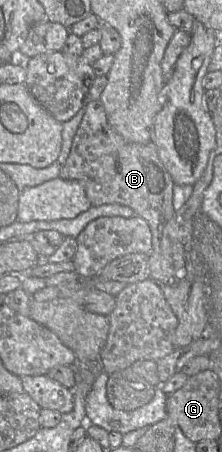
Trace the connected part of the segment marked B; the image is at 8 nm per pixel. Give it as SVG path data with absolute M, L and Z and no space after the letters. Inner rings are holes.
M101 100L85 104L86 112L73 138L70 154L62 165L60 177L78 181L85 188L92 206L119 203L131 207L136 215L143 217L151 230L152 250L149 254L150 278L160 286L176 286L205 277L205 265L194 246L192 220L185 219L185 208L175 210L173 206L174 180L159 157L154 142L146 144L129 143L117 133L108 121Z

